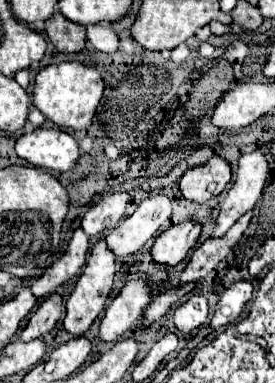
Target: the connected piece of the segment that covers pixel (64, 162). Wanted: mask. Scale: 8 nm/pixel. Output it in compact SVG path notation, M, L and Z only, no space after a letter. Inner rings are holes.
M36 128L16 140L16 154L32 166L66 172L78 160L76 140L58 128Z

